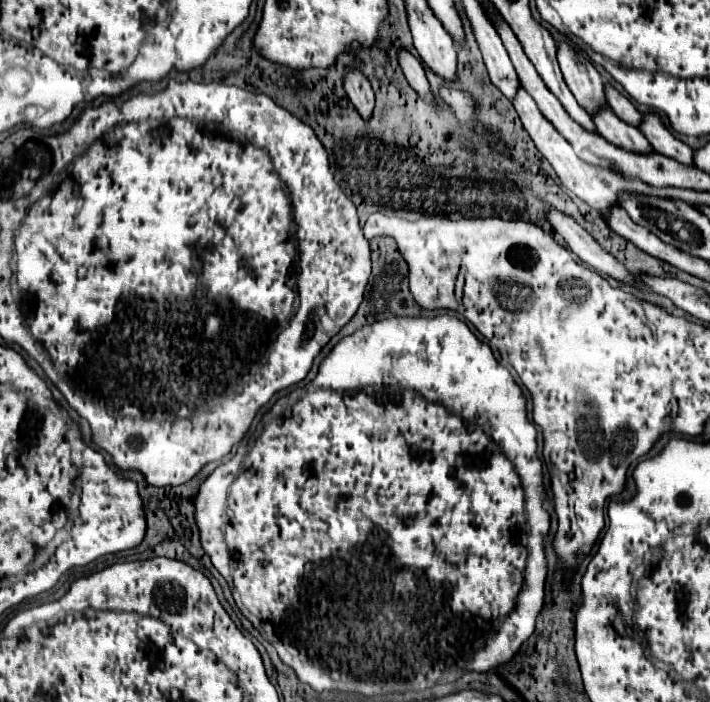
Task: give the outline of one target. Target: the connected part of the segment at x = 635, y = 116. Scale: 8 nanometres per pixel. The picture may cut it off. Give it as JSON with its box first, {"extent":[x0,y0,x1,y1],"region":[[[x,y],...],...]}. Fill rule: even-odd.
{"extent":[605,84,643,128],"region":[[[607,84],[607,88],[605,88],[605,94],[607,94],[607,100],[609,100],[611,110],[613,110],[623,122],[627,122],[627,124],[631,124],[631,126],[635,126],[635,128],[641,126],[643,114],[641,114],[625,96],[621,96],[621,94],[619,94],[613,86],[609,86],[609,84]]]}

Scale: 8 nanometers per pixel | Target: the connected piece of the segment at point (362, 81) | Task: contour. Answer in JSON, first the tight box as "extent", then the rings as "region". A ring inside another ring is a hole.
{"extent":[345,70,375,122],"region":[[[351,70],[345,76],[345,92],[353,102],[355,110],[361,114],[361,118],[369,122],[373,118],[373,108],[375,108],[375,98],[369,80],[359,70]]]}

